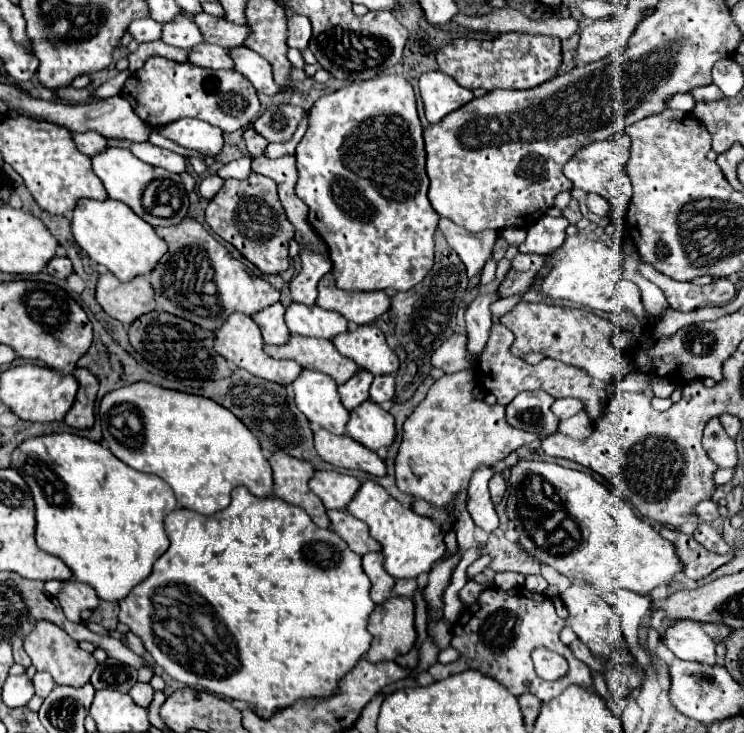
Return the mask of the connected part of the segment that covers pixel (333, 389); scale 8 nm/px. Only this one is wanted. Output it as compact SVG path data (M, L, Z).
M302 369L302 373L292 383L294 399L300 411L316 427L324 427L334 435L346 433L348 411L340 403L336 381L320 371Z

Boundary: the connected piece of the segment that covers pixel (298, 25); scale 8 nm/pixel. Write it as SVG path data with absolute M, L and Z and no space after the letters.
M286 7L286 15L288 15L288 45L296 47L300 51L306 49L310 35L312 35L310 19L292 13L288 7Z

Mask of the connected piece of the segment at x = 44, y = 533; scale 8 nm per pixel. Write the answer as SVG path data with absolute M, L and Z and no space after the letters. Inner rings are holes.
M50 433L50 435L40 435L40 437L28 437L24 439L14 451L12 451L12 467L22 475L22 479L28 483L32 497L34 497L34 505L36 505L36 543L42 551L60 557L72 571L74 579L88 583L90 587L96 589L96 593L100 595L100 599L104 601L118 601L122 595L128 595L128 591L132 587L136 587L136 583L140 583L144 577L148 577L148 573L152 571L154 561L168 549L168 537L164 533L164 515L168 515L170 511L176 509L176 497L172 487L168 487L168 483L158 477L158 475L148 475L142 471L136 471L132 467L126 467L120 459L116 459L116 455L112 455L112 451L108 451L108 447L104 447L102 443L96 443L88 437L80 437L76 433Z

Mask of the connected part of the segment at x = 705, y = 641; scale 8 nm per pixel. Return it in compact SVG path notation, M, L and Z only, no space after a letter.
M676 619L670 627L660 631L660 639L676 657L684 661L716 663L716 643L702 631L696 621Z

